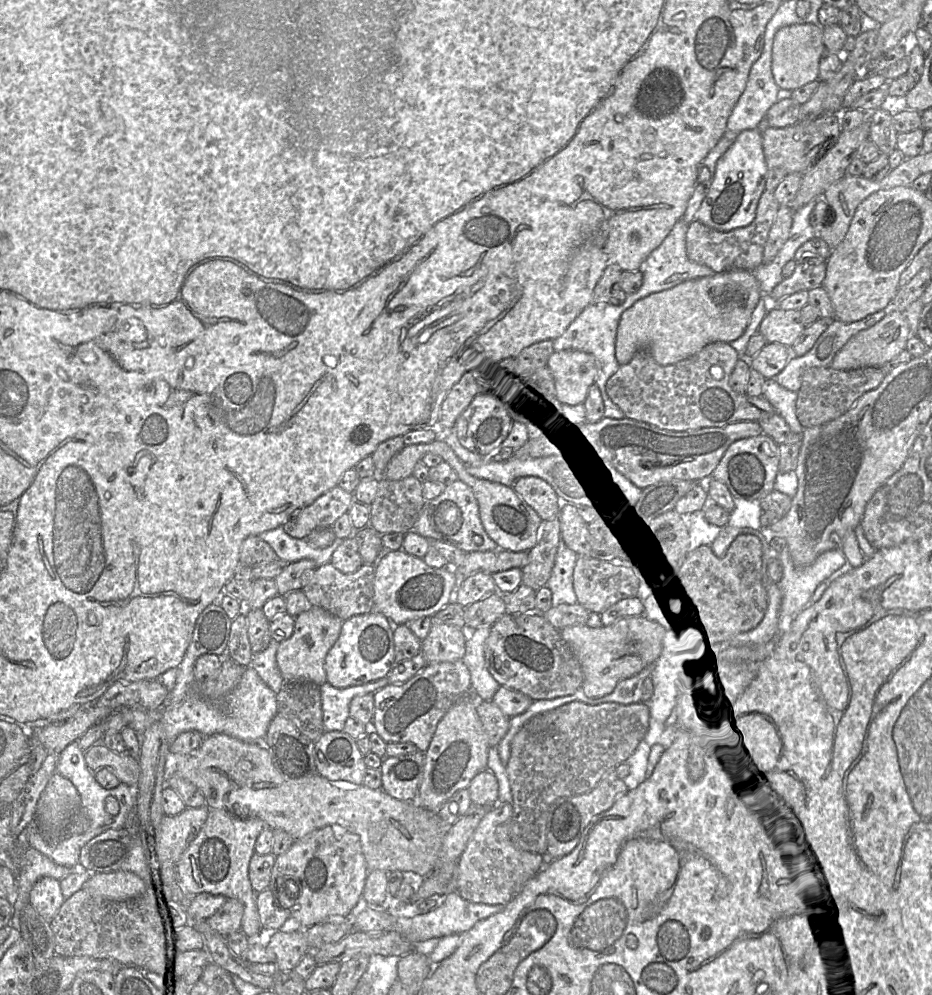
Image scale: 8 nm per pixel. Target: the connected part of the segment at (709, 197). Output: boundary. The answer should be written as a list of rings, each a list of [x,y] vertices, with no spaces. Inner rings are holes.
[[[757,129],[741,131],[718,159],[711,185],[695,214],[695,220],[718,231],[750,225],[755,219],[759,199],[765,190],[767,172],[761,132]]]

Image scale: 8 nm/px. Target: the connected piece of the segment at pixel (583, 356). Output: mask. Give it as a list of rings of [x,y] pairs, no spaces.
[[[575,350],[554,351],[548,360],[557,392],[557,401],[565,406],[583,403],[597,375],[593,355]]]

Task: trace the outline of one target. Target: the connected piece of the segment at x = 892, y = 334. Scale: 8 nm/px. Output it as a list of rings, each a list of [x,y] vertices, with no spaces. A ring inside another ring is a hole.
[[[892,311],[873,326],[859,331],[838,351],[830,367],[836,370],[854,370],[863,367],[882,367],[906,349],[910,328],[903,312]]]

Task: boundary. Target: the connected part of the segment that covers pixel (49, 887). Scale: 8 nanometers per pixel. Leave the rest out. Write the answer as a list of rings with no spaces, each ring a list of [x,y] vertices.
[[[51,877],[39,879],[30,892],[30,904],[47,922],[52,921],[64,901],[60,880]]]

